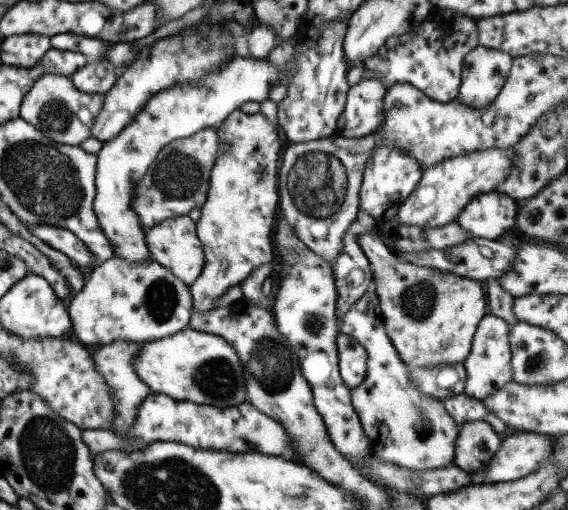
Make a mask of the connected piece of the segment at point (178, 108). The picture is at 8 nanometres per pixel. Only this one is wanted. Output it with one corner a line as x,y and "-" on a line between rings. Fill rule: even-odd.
234,56
230,61
222,63
222,67
214,67
196,83
184,81
154,94
129,126
112,140
103,143
97,152
97,195
93,200
93,209
102,231
114,247
115,255
130,262
151,258
146,246
145,227
134,212
133,200
134,187
148,171
158,153
172,141
188,138
200,130
220,125
244,102
262,103
268,100
270,88
282,84
282,73
267,58

